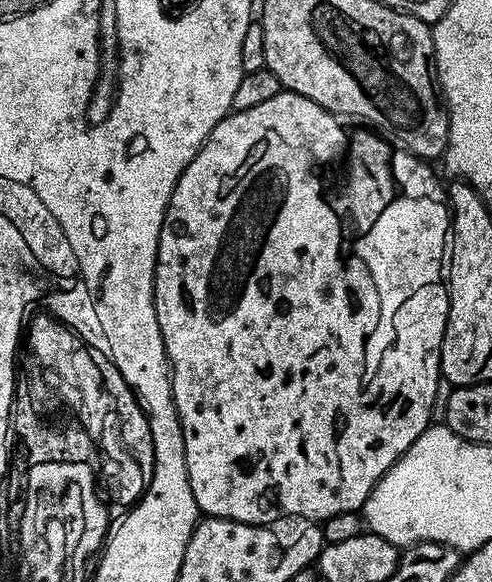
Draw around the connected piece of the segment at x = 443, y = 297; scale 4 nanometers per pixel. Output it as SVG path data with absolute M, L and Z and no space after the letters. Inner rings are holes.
M282 91L271 101L262 101L251 109L233 111L225 116L215 129L205 138L205 143L195 153L191 165L183 169L179 181L173 190L171 201L167 205L167 213L163 217L163 229L159 233L159 249L157 250L157 264L153 278L153 304L155 317L159 321L159 333L163 337L165 352L169 358L169 369L173 376L173 396L177 406L177 416L183 429L183 445L187 453L187 477L191 481L191 495L195 497L198 512L202 516L215 519L234 519L240 523L259 523L273 525L278 522L277 507L282 516L299 519L326 521L336 515L345 515L348 511L360 512L365 506L367 497L373 492L373 487L393 467L393 462L412 445L425 428L430 426L433 415L433 402L437 399L437 383L441 378L441 346L443 333L449 316L449 289L443 282L443 264L447 259L447 240L451 235L451 212L447 202L447 191L437 180L426 160L418 159L404 147L394 146L388 138L382 137L376 130L366 129L357 125L354 131L344 131L341 128L342 120L332 111L323 109L311 97L303 97L294 91Z

